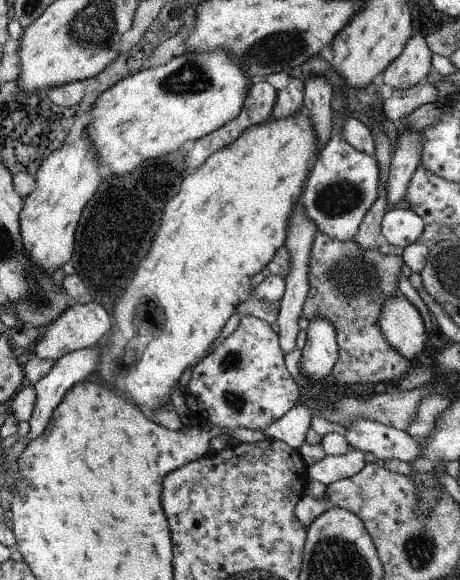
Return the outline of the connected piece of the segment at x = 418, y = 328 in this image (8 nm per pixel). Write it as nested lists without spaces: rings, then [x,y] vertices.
[[[402,294],[388,297],[379,325],[387,343],[407,359],[422,359],[428,342],[426,325],[418,309]]]

